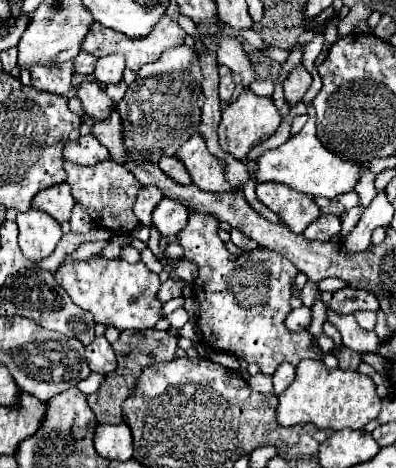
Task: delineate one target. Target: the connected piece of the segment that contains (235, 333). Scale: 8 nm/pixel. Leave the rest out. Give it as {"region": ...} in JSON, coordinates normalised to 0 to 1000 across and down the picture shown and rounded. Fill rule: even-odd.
{"region":[[[485,451],[475,464],[475,481],[460,489],[460,498],[449,498],[449,519],[465,528],[470,536],[470,553],[500,566],[500,592],[490,596],[490,630],[505,647],[505,669],[500,669],[500,703],[510,707],[510,729],[535,737],[551,750],[581,750],[586,759],[626,771],[626,776],[646,776],[657,784],[657,797],[667,801],[687,801],[697,793],[697,784],[717,771],[747,780],[763,767],[798,767],[813,771],[813,754],[818,750],[788,750],[788,733],[793,720],[768,720],[758,712],[732,712],[717,694],[727,669],[732,669],[732,635],[737,635],[737,618],[732,605],[742,600],[753,575],[717,553],[712,545],[702,545],[697,536],[682,532],[641,532],[616,549],[591,549],[586,541],[571,536],[566,515],[551,506],[551,472],[540,464],[525,464],[515,455],[495,455]]]}

